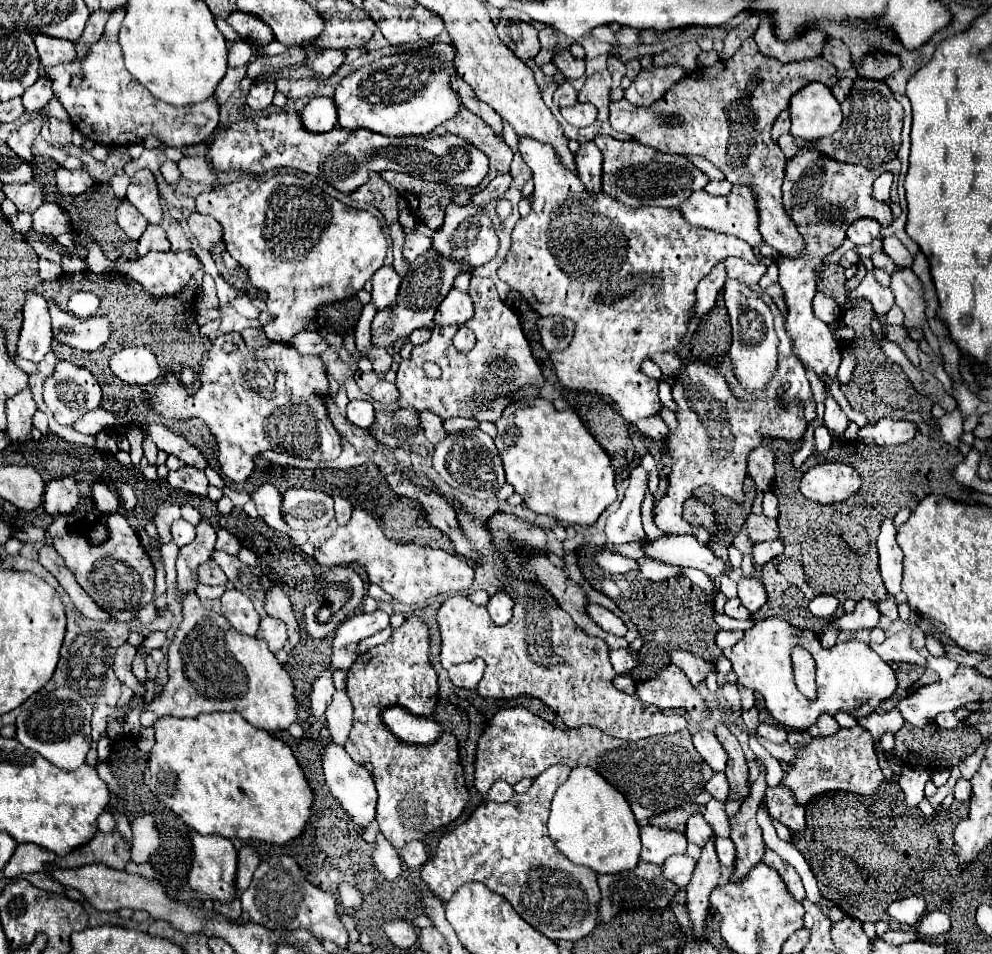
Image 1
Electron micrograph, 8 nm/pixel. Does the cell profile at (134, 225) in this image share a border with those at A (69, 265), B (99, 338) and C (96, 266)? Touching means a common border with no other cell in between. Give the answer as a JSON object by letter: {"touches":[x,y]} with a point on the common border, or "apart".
{"A":"apart","B":"apart","C":"apart"}

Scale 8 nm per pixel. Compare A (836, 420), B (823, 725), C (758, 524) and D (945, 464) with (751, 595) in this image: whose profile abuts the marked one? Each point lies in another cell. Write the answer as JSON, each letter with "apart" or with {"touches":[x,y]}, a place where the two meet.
{"A":"apart","B":"apart","C":"apart","D":{"touches":[766,594]}}

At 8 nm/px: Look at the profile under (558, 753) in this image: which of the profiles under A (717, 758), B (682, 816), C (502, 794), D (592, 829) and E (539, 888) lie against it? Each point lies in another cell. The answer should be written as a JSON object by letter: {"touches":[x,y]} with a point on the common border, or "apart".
{"A":{"touches":[700,754]},"B":{"touches":[669,809]},"C":{"touches":[498,780]},"D":{"touches":[611,786]},"E":{"touches":[551,766]}}

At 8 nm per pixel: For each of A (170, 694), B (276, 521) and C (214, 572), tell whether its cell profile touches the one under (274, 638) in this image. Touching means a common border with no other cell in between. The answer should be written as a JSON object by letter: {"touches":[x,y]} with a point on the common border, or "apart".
{"A":{"touches":[266,643]},"B":"apart","C":"apart"}

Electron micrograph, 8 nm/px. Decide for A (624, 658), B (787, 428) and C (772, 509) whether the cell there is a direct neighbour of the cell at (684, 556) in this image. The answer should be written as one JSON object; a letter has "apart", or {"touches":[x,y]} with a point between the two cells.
{"A":"apart","B":{"touches":[675,533]},"C":"apart"}

